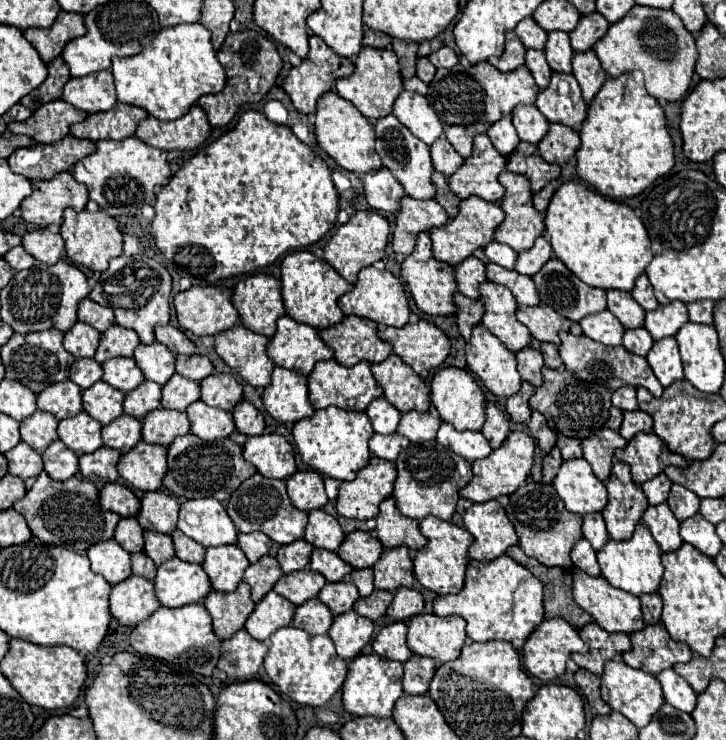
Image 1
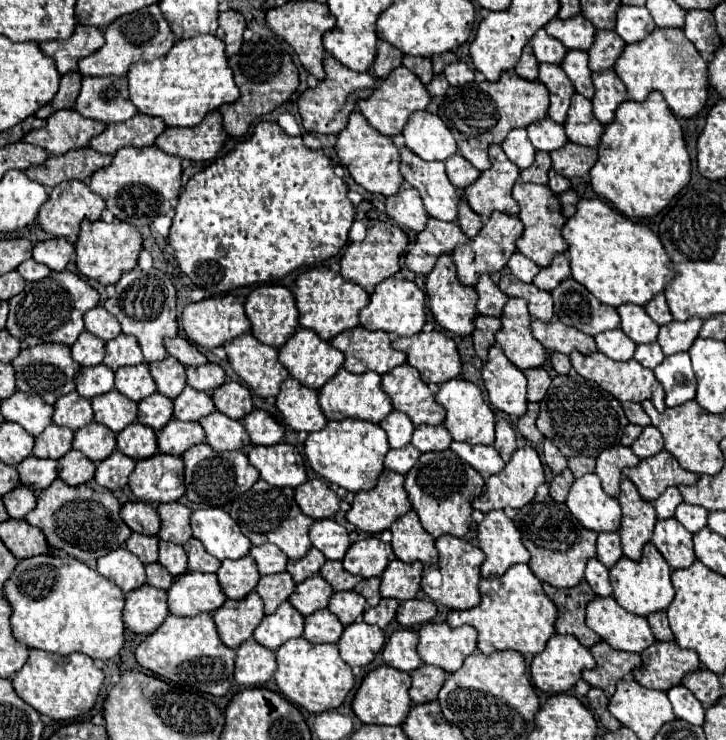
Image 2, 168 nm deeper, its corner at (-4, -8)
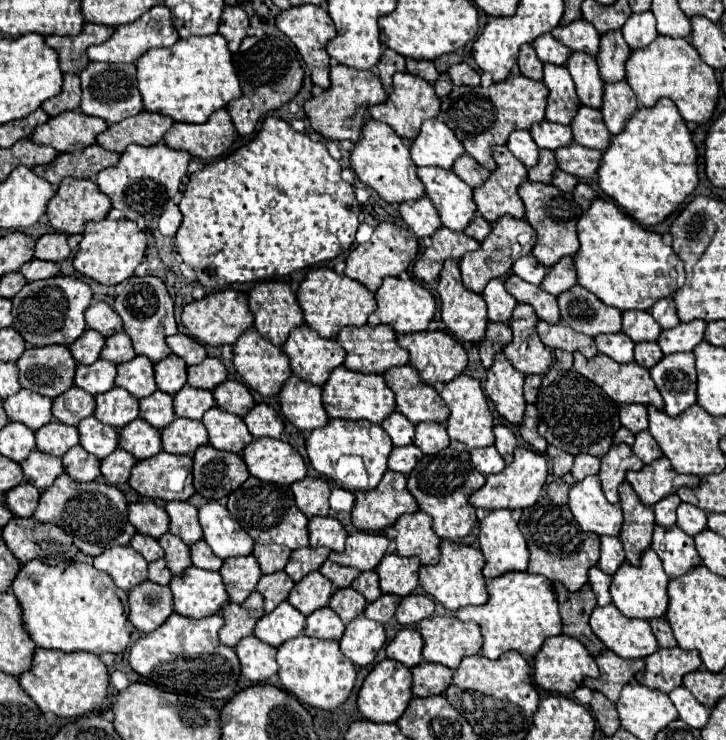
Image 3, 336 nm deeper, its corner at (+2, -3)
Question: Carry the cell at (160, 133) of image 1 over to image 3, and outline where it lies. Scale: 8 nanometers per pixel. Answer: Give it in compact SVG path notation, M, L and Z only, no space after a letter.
M217 110L205 124L175 122L165 134L165 144L173 150L187 150L199 160L219 158L235 142L235 128L227 110Z

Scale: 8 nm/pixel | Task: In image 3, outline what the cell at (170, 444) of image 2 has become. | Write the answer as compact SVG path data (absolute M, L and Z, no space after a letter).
M177 418L167 428L161 430L163 438L163 450L171 454L193 454L197 446L209 444L207 430L203 422L189 420L189 418Z

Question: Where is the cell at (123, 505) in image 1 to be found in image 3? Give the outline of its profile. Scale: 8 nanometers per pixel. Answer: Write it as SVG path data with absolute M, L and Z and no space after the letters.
M151 500L129 504L129 522L137 528L137 532L151 538L161 538L169 530L169 514Z

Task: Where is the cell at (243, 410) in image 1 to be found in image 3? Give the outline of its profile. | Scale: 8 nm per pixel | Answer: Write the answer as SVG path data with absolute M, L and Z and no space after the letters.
M257 404L245 418L245 424L249 428L249 432L255 438L267 436L267 438L279 438L283 432L283 420L277 416L277 412L267 406L267 404Z

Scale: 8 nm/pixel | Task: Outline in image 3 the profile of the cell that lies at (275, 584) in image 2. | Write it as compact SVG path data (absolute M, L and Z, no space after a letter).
M285 572L261 576L261 580L257 582L257 590L265 598L265 612L273 612L277 608L277 604L287 600L293 586L295 586L295 582Z

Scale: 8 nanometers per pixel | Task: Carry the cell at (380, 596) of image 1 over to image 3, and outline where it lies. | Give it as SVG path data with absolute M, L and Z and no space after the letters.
M383 594L381 598L377 598L377 602L367 604L367 608L365 608L365 616L367 616L369 620L377 620L377 622L385 624L387 620L391 620L391 618L393 618L395 608L397 608L397 604L399 604L399 602L401 602L401 598L399 598L399 596Z

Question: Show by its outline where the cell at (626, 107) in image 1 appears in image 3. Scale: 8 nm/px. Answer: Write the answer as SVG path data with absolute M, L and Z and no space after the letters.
M661 98L653 108L639 108L625 130L611 138L597 176L599 188L643 226L657 226L679 210L699 184L699 152L677 106Z

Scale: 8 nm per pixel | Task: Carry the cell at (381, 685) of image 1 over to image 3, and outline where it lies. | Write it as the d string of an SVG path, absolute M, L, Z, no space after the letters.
M389 658L379 662L365 678L357 696L357 706L363 718L373 722L397 722L405 712L405 708L409 706L409 700L413 698L411 680L413 680L411 670L405 664L399 664L397 660L389 660Z

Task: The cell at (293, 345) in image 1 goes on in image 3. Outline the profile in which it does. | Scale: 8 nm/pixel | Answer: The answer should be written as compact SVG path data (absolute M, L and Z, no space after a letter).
M305 324L289 334L283 352L289 356L295 376L319 386L323 386L329 374L345 362L345 350L337 340L321 338Z

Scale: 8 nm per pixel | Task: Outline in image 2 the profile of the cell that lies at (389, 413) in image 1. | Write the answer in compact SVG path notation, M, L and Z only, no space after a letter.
M391 411L379 425L387 433L391 447L407 445L411 441L411 433L415 429L415 425L409 421L409 417L399 411Z

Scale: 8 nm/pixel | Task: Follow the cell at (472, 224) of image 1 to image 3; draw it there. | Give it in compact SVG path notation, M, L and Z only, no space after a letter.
M499 218L493 224L493 232L485 238L485 242L481 244L481 250L467 254L465 258L461 258L459 266L461 266L461 276L463 276L463 284L477 292L483 294L483 288L489 280L493 278L503 278L511 274L513 264L517 262L517 258L531 254L533 246L537 242L537 232L531 228L531 224L527 220L515 220L515 218Z

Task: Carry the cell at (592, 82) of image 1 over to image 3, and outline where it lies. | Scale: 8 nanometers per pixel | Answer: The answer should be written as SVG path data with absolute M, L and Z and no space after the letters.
M615 82L615 84L605 84L605 98L603 98L603 120L605 126L613 136L621 134L625 128L629 114L633 114L639 108L639 102L627 82Z

